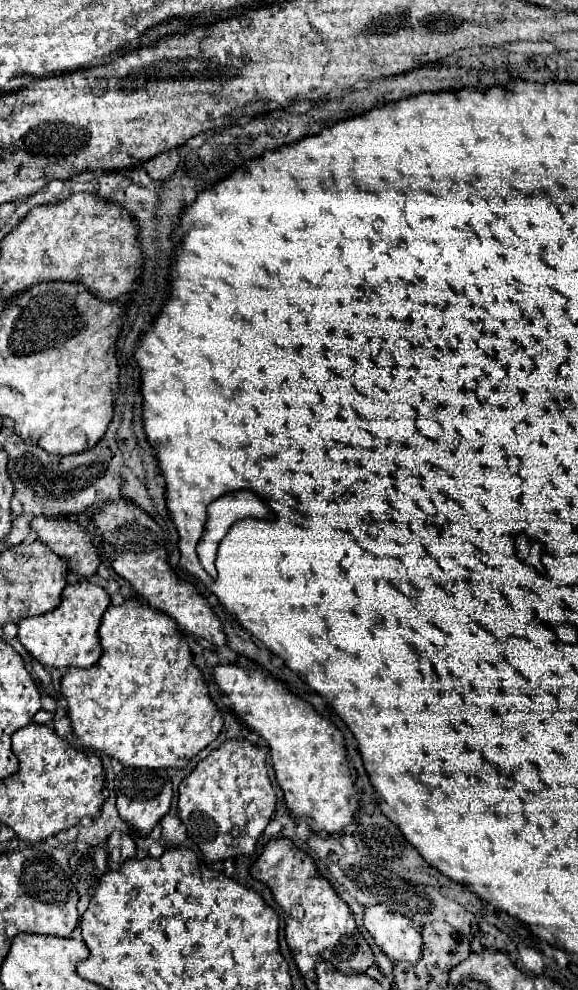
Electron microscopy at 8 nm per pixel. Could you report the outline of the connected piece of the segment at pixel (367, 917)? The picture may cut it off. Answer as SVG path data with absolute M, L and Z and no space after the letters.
M373 905L365 909L363 915L365 929L375 939L379 949L391 959L391 961L409 961L417 963L421 957L421 933L415 929L415 925L399 915L387 911L385 905Z

